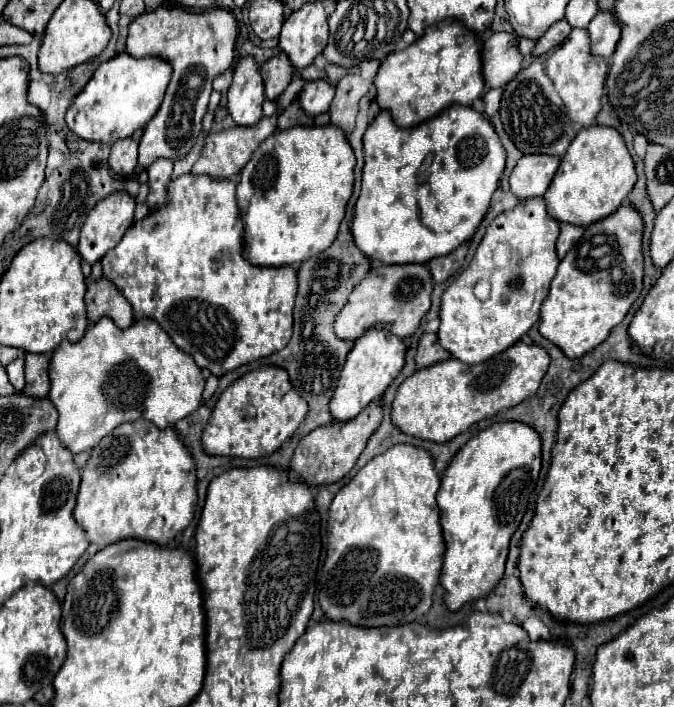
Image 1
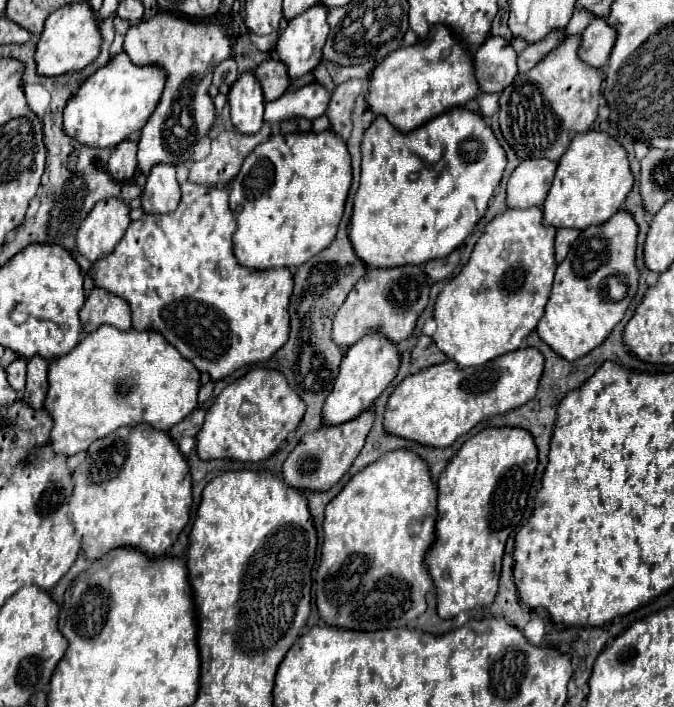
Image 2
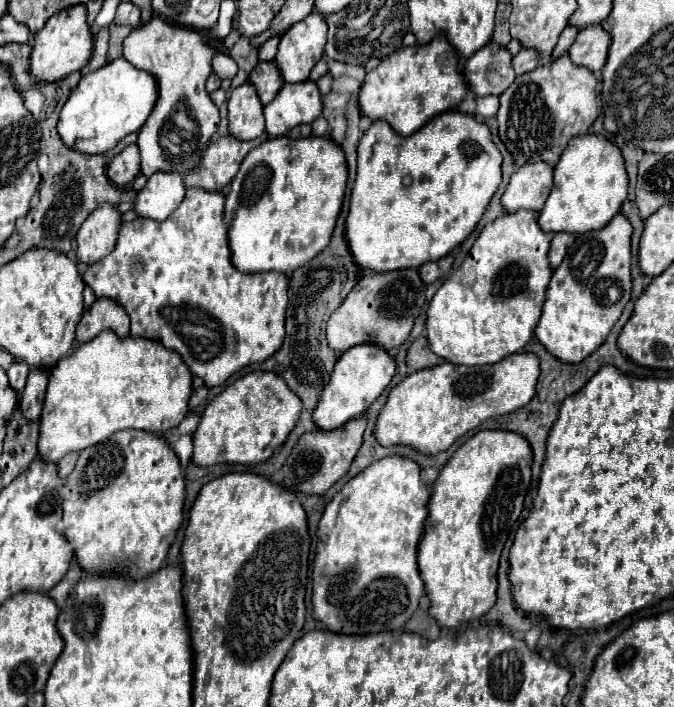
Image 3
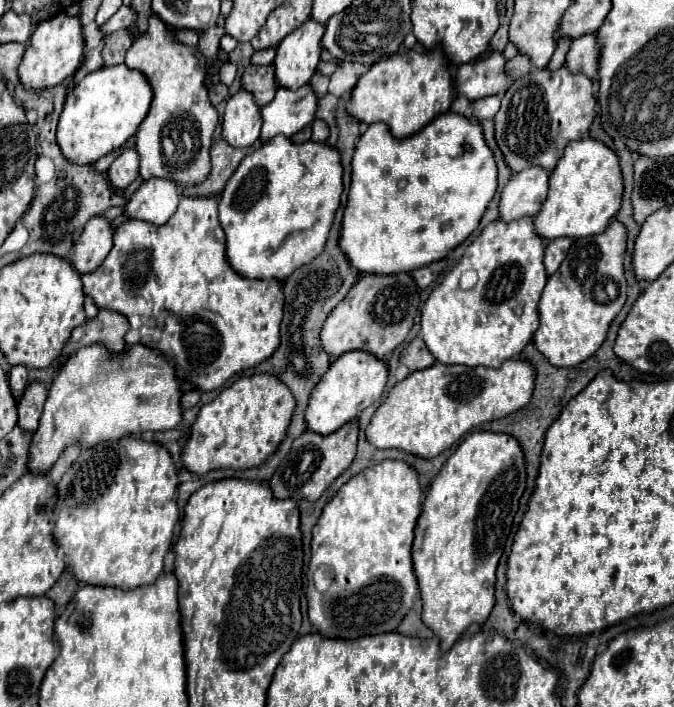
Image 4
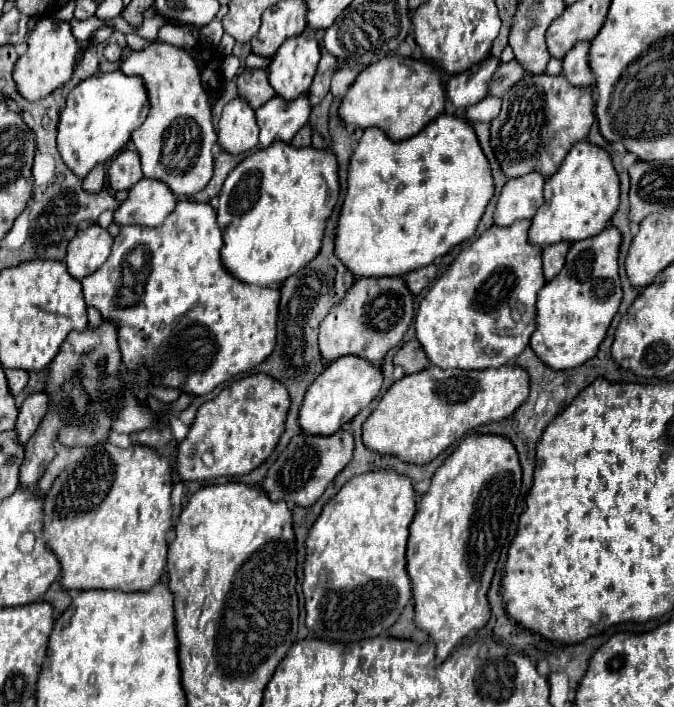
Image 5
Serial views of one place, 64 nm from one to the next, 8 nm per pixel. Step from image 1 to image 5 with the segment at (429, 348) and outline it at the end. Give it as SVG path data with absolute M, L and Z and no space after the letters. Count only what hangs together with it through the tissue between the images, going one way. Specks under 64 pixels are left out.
M412 338L410 342L406 342L398 354L394 356L394 364L400 364L406 374L414 374L420 370L426 370L428 364L428 356L424 356L424 350L420 348L420 342L416 338Z

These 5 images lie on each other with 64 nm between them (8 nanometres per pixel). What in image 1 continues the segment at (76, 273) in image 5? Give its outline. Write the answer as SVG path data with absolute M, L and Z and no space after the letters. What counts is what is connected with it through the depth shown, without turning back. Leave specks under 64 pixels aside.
M114 192L112 196L100 200L80 230L78 252L82 260L94 264L112 250L124 236L126 228L132 226L134 208L136 200L128 192Z

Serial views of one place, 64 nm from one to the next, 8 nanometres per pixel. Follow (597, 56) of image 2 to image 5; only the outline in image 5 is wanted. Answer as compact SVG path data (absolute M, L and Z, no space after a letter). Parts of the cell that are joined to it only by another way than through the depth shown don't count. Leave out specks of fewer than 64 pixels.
M580 42L580 44L574 44L564 56L562 72L566 74L570 84L580 84L580 86L594 84L592 70L588 68L588 48L590 48L590 42Z

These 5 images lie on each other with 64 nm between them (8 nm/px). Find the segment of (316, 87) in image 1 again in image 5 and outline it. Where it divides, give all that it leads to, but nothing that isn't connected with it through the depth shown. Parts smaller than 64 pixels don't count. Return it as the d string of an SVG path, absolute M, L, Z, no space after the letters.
M308 94L300 96L300 100L280 100L274 96L262 108L256 110L258 126L260 126L260 146L266 148L276 138L282 142L290 142L292 136L310 120L312 104Z

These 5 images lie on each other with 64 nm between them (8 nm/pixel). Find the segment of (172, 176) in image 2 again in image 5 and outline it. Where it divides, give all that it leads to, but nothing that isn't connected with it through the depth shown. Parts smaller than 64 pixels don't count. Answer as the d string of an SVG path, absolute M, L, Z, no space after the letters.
M142 178L136 186L132 186L130 196L116 210L114 222L120 226L160 226L174 212L176 204L178 198L166 184Z

